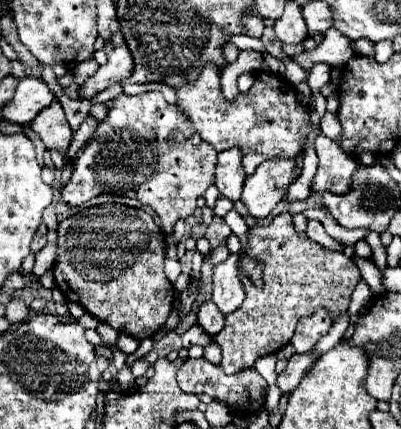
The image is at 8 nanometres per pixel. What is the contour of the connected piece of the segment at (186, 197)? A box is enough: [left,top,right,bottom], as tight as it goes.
[62,92,218,234]

